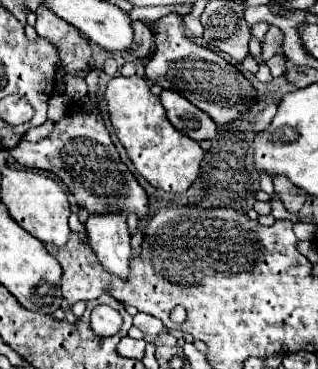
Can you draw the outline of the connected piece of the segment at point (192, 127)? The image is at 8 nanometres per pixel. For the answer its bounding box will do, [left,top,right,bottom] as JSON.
[160,90,216,142]

